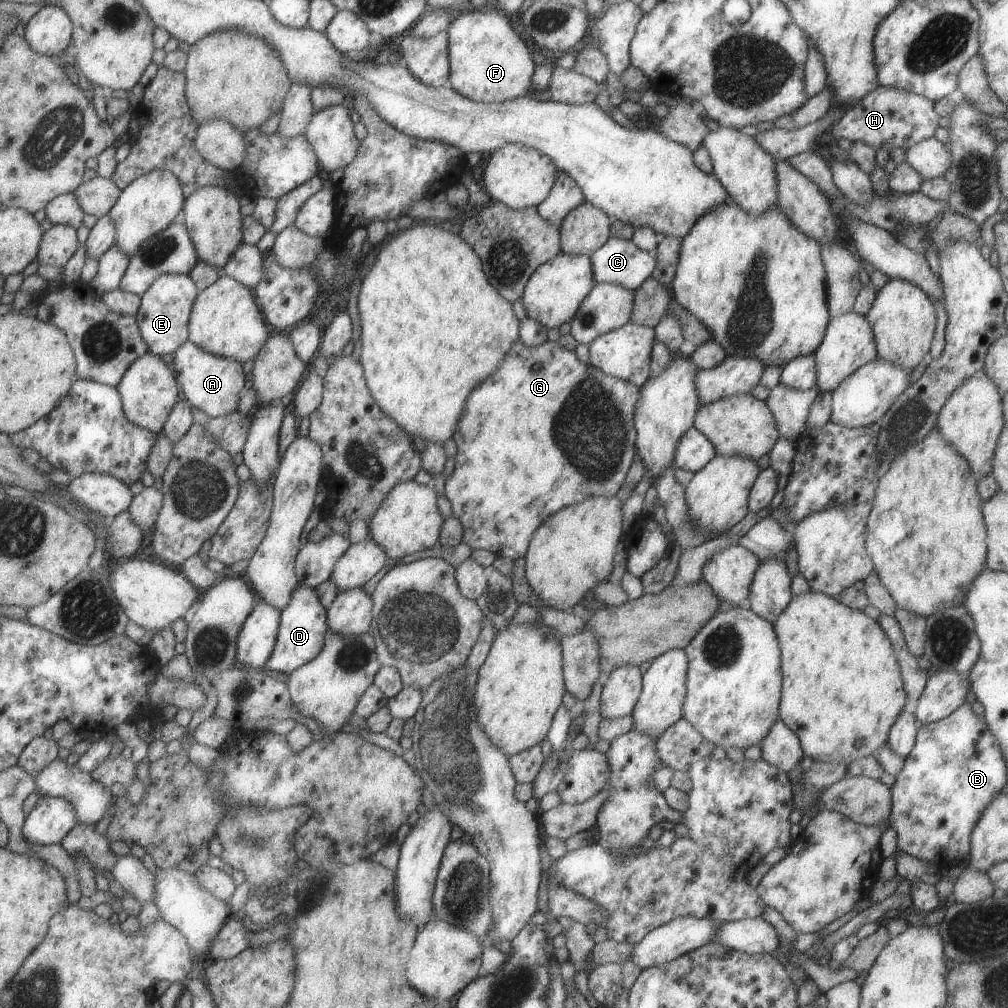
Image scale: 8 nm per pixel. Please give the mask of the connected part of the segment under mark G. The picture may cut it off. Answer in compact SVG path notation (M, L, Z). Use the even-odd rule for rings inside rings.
M517 340L507 351L498 367L479 384L476 384L467 395L463 412L455 425L452 434L456 444L454 469L451 475L444 480L444 496L449 500L452 515L459 520L462 526L462 542L471 549L485 549L496 557L518 559L526 555L529 539L533 531L554 512L566 506L583 502L589 497L610 497L623 484L628 468L636 457L634 427L635 405L640 397L640 390L626 380L606 375L591 365L584 365L575 357L573 351L560 348L557 342L545 341L536 347L526 347Z

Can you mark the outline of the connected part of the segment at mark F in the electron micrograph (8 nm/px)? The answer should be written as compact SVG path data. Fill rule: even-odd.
M487 6L479 11L470 7L448 24L448 73L450 87L476 103L502 103L531 93L535 63L521 40L509 26L508 16Z

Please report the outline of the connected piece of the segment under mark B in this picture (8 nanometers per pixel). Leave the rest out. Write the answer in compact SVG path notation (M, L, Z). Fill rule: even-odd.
M965 702L951 714L919 725L913 748L903 759L894 778L886 822L895 831L897 850L941 869L967 860L971 831L988 802L1005 789L1007 767L985 719L973 713L971 704Z

